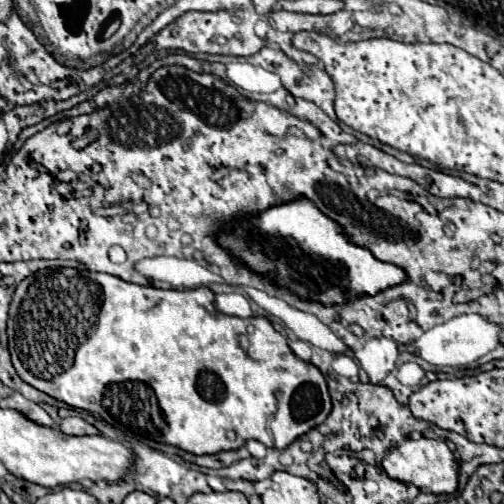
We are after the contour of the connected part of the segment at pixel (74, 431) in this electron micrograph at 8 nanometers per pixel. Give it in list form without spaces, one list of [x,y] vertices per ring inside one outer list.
[[[67,417],[59,423],[59,427],[67,435],[97,435],[99,433],[91,423],[83,421],[81,417]]]

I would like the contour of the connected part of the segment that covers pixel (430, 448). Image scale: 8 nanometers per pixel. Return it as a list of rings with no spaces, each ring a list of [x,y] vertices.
[[[421,437],[417,441],[407,439],[401,447],[395,447],[393,451],[389,451],[381,465],[391,479],[397,479],[403,483],[413,483],[421,491],[427,491],[433,495],[449,495],[449,493],[457,491],[459,465],[457,465],[453,453],[449,451],[449,447],[445,445],[445,441],[427,439],[427,437]]]

